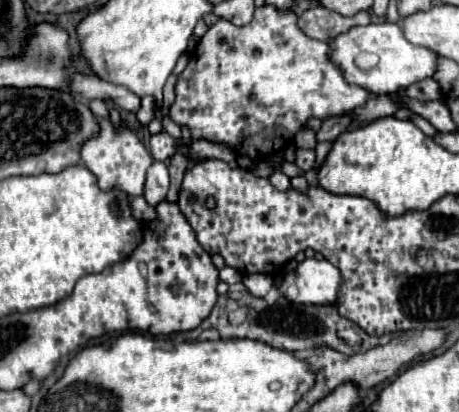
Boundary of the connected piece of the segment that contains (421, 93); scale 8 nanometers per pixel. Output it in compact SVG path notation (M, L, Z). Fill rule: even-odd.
M429 79L429 81L419 81L417 85L411 85L407 91L399 91L397 95L405 95L407 97L413 97L413 99L419 99L419 101L435 101L441 97L441 91L439 91L439 85Z

